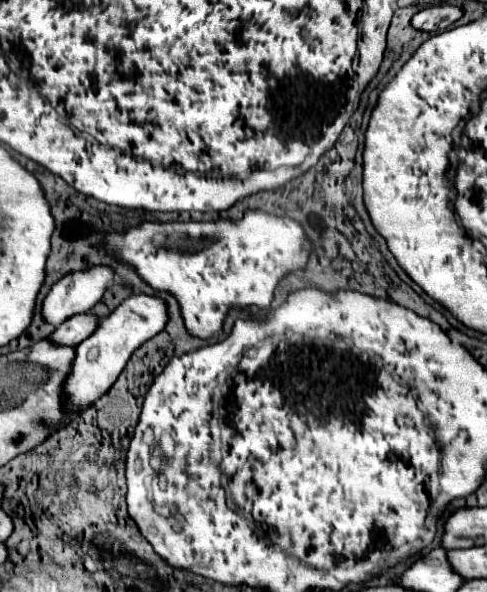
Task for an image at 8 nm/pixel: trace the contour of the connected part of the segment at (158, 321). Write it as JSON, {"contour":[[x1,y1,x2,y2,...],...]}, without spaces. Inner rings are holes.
{"contour":[[143,292,125,298,97,326,97,330,77,346,73,372,65,384,65,410,83,410,85,406,101,398,109,390,109,386,113,386,113,382,119,378,133,350,137,350,141,342,147,342,149,338,159,334,165,328,167,320,169,320,169,312,167,312,167,302,163,298,149,296]]}

